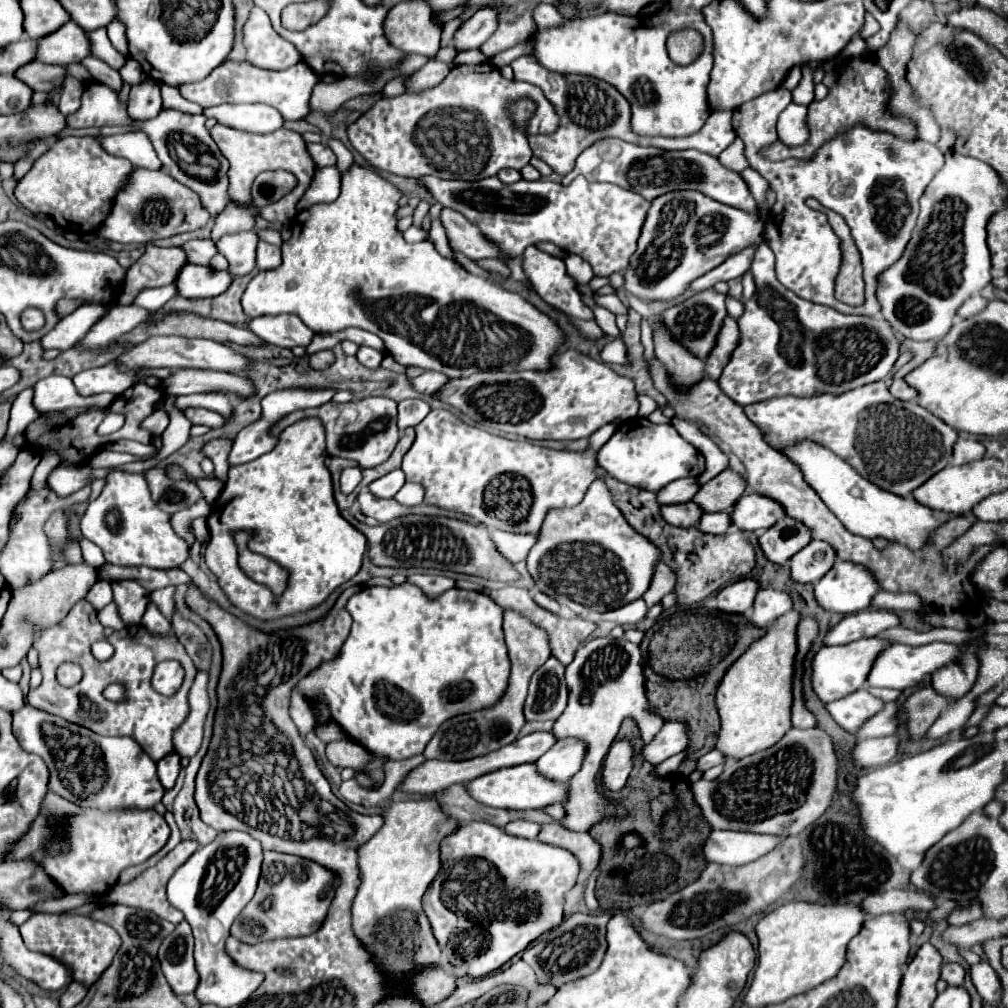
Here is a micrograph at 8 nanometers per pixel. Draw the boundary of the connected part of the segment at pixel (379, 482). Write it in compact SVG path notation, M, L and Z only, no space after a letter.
M396 469L380 479L376 479L374 483L370 483L370 491L376 495L376 497L394 497L398 489L402 489L406 483L406 475L402 473L402 469Z

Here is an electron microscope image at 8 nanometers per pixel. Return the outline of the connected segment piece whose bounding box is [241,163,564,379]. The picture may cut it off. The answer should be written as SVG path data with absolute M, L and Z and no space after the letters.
M352 163L352 167L348 171L342 173L342 191L340 197L332 203L316 203L310 209L302 211L300 215L296 215L294 223L292 223L292 237L288 241L284 241L282 245L282 265L270 271L260 271L246 287L244 295L241 298L243 310L250 319L258 317L258 315L278 315L278 313L292 313L298 315L314 333L328 333L328 331L340 331L346 327L360 327L364 331L370 331L374 335L378 335L384 341L386 351L394 357L396 363L400 365L414 365L414 367L422 367L422 369L432 369L432 371L440 371L444 375L448 375L450 379L458 379L458 377L470 377L472 373L478 371L548 371L552 365L552 359L560 353L560 347L564 345L564 333L562 329L542 311L538 311L532 303L528 303L524 297L520 297L518 293L512 293L488 279L482 279L478 275L468 273L466 269L462 269L456 261L442 257L432 241L422 241L422 243L406 243L402 233L398 231L398 219L396 219L396 211L398 211L398 199L402 197L402 191L388 183L386 179L382 179L376 171L360 167L356 163Z

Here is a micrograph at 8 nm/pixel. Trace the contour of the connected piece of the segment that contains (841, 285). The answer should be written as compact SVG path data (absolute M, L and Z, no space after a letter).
M830 209L826 211L826 215L834 233L842 239L842 251L844 251L842 269L836 281L836 297L840 301L846 301L848 305L860 305L864 299L864 279L862 279L862 265L860 265L856 245L852 243L852 237L846 229L844 219Z

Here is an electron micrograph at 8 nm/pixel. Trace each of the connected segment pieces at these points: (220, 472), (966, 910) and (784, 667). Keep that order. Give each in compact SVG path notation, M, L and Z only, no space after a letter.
M212 439L202 447L202 453L214 461L216 477L226 481L228 479L228 453L232 449L230 439Z
M976 903L976 905L970 905L970 907L962 907L962 909L956 909L950 917L948 917L948 923L950 925L970 925L972 921L980 919L982 917L982 905Z
M788 611L778 617L768 633L758 639L750 649L726 671L718 693L716 705L722 719L722 729L718 733L716 749L728 757L742 759L752 753L764 751L776 745L784 733L792 727L792 677L794 677L794 657L798 653L796 627L800 623L798 611Z

